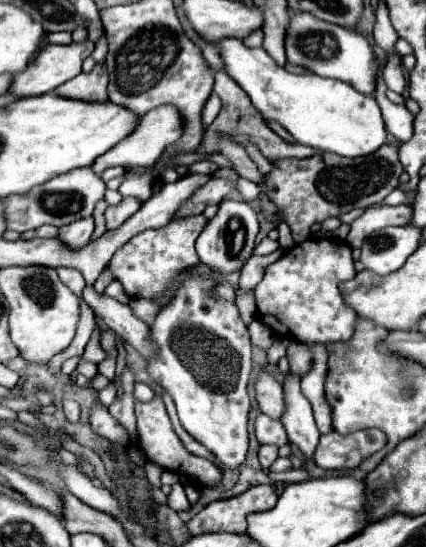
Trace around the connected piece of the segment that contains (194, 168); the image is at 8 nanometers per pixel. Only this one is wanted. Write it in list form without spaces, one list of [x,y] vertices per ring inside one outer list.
[[[197,161],[197,163],[193,163],[193,165],[189,167],[191,173],[209,173],[209,175],[215,175],[217,169],[219,169],[219,167],[217,167],[215,163],[211,163],[211,161]]]

